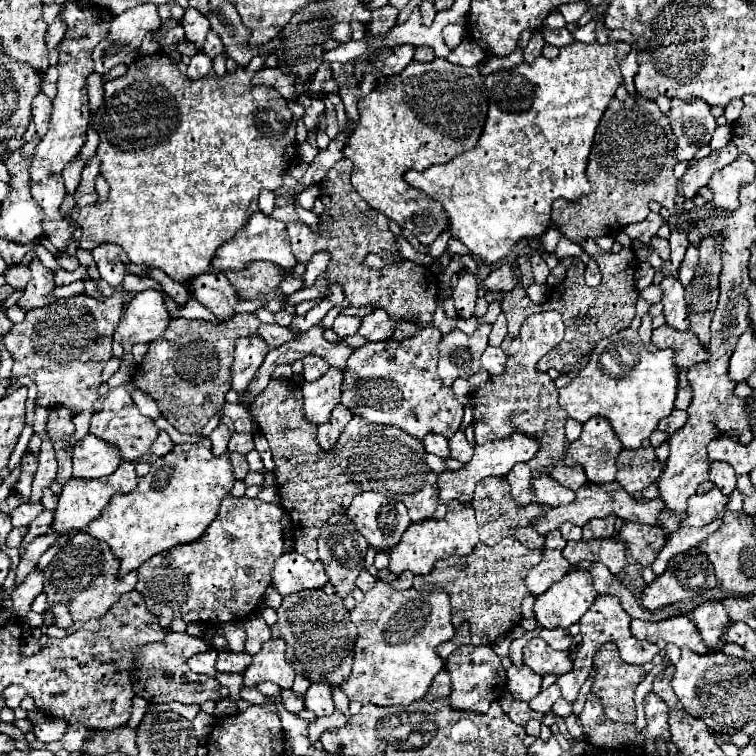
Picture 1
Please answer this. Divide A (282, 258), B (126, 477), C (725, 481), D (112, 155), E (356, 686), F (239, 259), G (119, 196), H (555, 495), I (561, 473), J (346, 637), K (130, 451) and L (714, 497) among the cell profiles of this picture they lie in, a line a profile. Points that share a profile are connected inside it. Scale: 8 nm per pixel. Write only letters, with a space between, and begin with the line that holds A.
A F
B
C
D G
E
H
I
J
K
L

